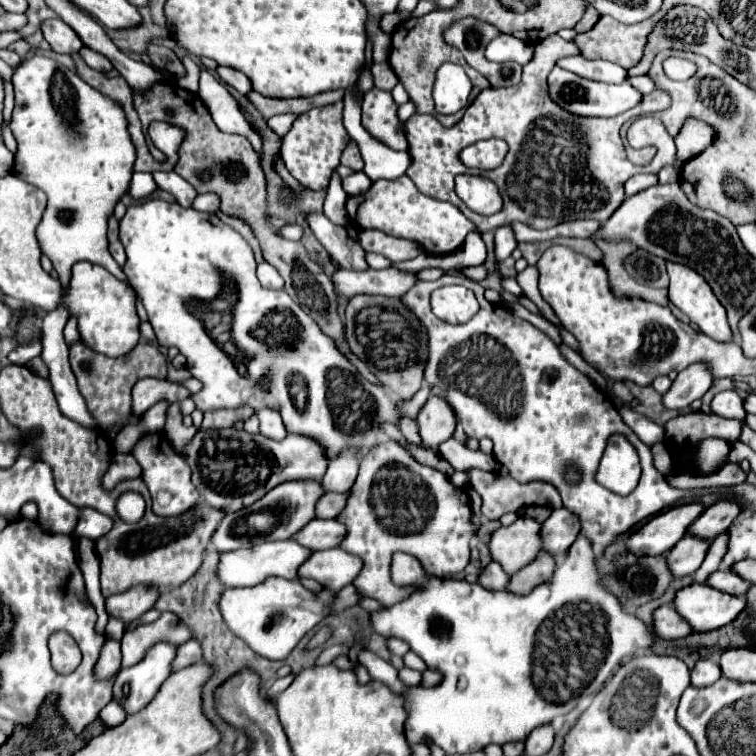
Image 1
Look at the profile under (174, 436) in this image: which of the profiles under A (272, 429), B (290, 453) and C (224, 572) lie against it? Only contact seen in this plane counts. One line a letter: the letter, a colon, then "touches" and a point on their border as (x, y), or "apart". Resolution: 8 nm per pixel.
A: apart
B: touches (189, 440)
C: apart

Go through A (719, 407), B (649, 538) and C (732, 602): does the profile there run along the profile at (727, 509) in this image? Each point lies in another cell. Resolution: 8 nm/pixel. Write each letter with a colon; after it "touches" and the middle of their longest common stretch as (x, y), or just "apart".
A: apart
B: touches (694, 520)
C: apart

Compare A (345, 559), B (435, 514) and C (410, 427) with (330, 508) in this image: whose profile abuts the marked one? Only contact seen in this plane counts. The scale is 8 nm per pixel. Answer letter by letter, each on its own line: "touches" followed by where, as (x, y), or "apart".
A: apart
B: touches (343, 506)
C: apart

